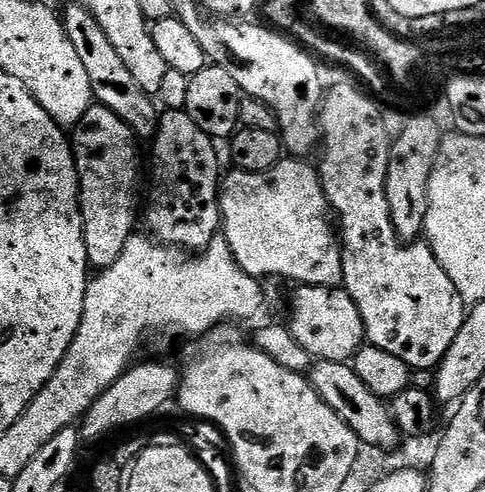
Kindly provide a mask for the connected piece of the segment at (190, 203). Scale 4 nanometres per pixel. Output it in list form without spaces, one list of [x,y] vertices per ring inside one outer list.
[[[165,109],[157,122],[153,145],[153,186],[149,189],[149,206],[144,206],[143,221],[149,224],[148,232],[156,240],[186,251],[204,251],[218,240],[221,223],[221,187],[223,172],[217,158],[218,142],[191,119],[184,109]]]

